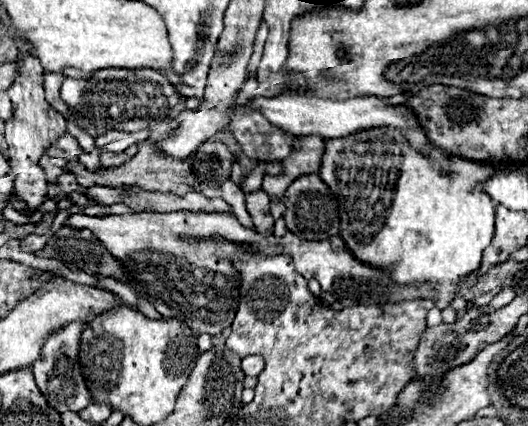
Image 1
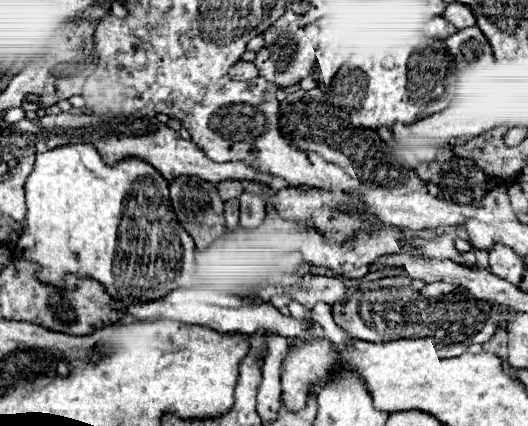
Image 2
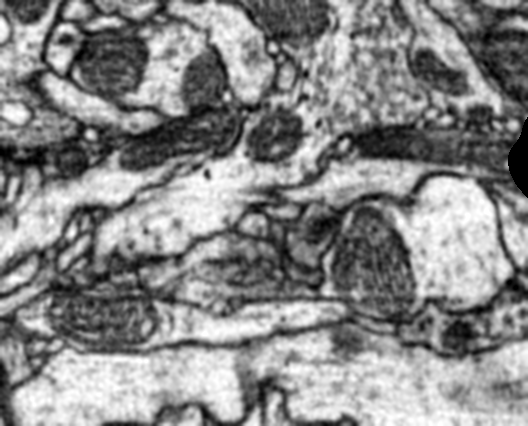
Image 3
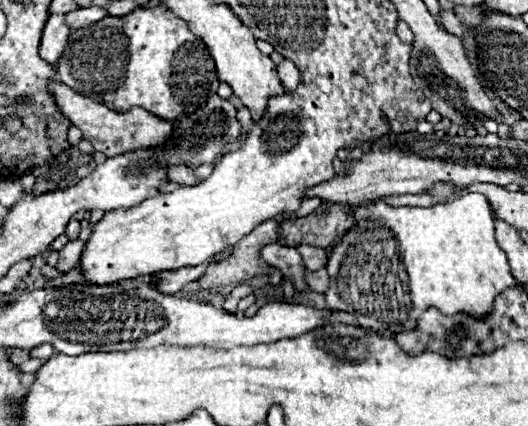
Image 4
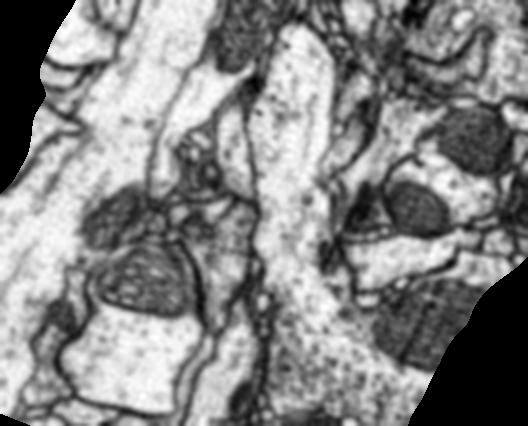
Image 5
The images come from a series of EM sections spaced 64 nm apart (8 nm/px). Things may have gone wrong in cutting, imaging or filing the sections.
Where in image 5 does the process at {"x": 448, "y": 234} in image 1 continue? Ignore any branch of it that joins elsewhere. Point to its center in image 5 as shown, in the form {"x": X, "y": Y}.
{"x": 145, "y": 324}

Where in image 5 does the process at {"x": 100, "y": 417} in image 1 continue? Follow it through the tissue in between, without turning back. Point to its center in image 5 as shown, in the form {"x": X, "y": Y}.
{"x": 519, "y": 145}

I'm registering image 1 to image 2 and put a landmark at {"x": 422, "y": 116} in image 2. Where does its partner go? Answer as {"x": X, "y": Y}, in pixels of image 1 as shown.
{"x": 104, "y": 318}

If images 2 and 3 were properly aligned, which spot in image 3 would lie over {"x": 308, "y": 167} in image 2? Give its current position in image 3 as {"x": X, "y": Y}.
{"x": 207, "y": 178}

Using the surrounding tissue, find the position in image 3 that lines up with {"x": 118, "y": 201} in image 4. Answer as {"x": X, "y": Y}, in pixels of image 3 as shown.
{"x": 116, "y": 194}

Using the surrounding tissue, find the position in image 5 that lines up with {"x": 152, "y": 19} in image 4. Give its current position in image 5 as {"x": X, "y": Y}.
{"x": 483, "y": 204}

